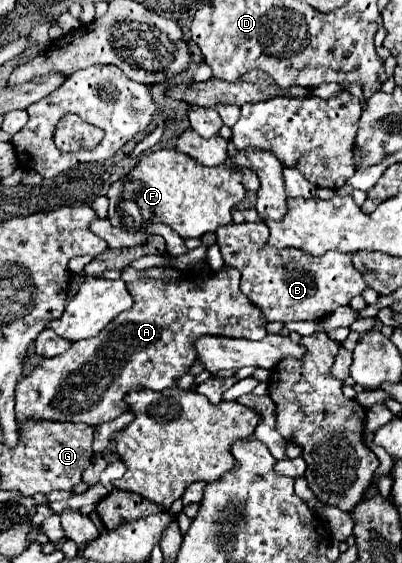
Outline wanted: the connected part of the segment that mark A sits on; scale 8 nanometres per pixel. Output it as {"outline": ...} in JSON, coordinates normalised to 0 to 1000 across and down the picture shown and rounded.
{"outline":[[[552,476],[532,487],[483,487],[468,483],[448,501],[393,501],[348,497],[318,501],[318,515],[333,526],[333,544],[308,558],[289,561],[239,600],[199,604],[179,611],[159,629],[109,639],[85,661],[65,664],[40,686],[40,750],[60,757],[60,746],[129,746],[129,750],[209,750],[219,757],[244,757],[294,742],[303,732],[323,728],[313,718],[313,700],[328,693],[388,693],[438,686],[443,675],[473,657],[493,639],[483,607],[502,597],[567,597],[652,604],[662,597],[662,565],[637,551],[637,544],[597,519],[597,483],[587,476]]]}

